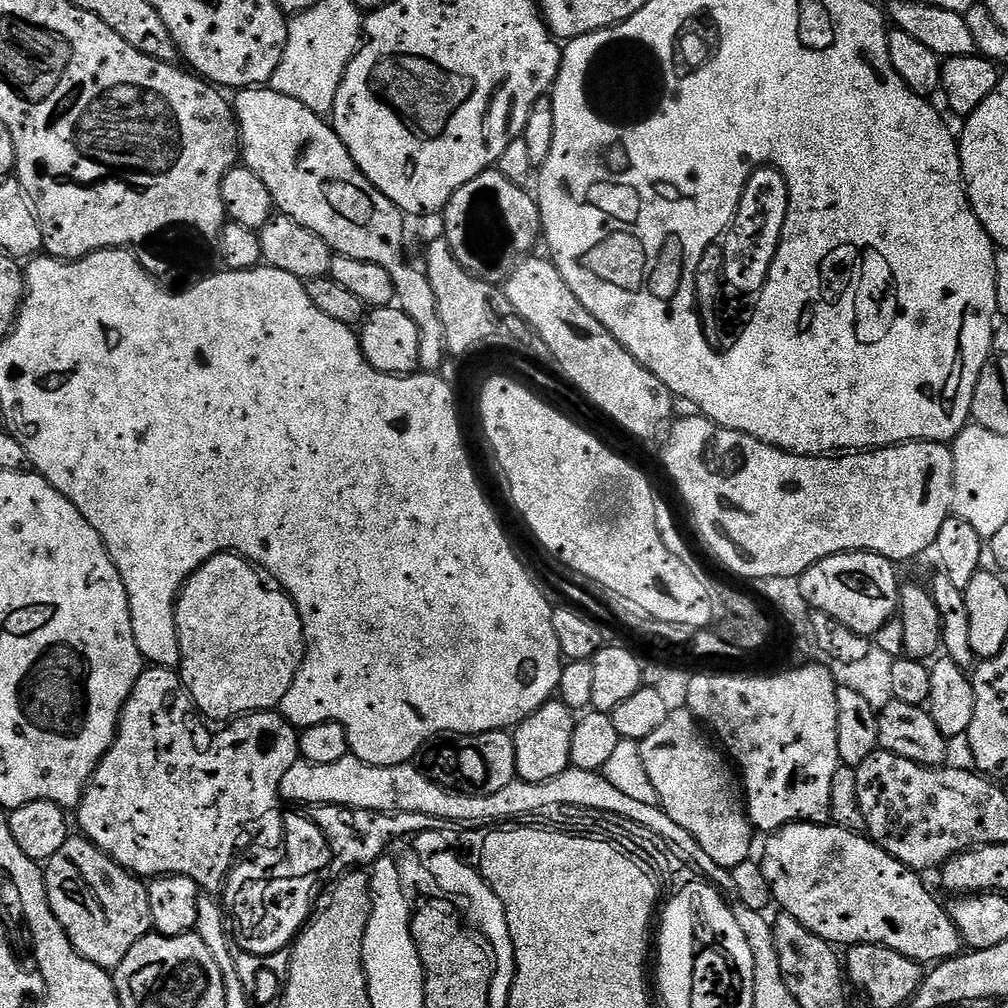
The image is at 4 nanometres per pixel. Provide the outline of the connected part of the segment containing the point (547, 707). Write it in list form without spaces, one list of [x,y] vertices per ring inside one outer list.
[[[559,698],[544,704],[530,718],[516,725],[512,741],[516,755],[516,775],[526,784],[545,784],[568,771],[570,758],[570,738],[574,738],[577,717],[573,709],[567,708]]]

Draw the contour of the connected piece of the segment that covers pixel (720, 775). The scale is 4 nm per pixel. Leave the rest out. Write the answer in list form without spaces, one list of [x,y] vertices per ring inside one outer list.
[[[673,707],[666,722],[662,722],[650,738],[639,741],[640,754],[650,782],[657,790],[659,807],[696,839],[718,867],[730,870],[753,855],[754,829],[748,822],[742,784],[733,765],[703,734],[701,725],[687,707]]]

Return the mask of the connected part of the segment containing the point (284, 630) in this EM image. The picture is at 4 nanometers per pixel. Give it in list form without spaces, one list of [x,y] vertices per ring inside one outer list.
[[[219,552],[185,582],[176,597],[176,633],[180,648],[178,675],[195,711],[205,721],[231,722],[250,712],[279,709],[306,651],[302,618],[284,587],[265,568],[256,567],[235,552]]]

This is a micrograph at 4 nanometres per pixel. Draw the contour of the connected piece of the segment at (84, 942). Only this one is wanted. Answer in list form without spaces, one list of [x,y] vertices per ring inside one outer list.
[[[69,835],[62,850],[58,850],[58,854],[54,854],[54,858],[46,862],[44,881],[46,894],[50,898],[50,910],[54,910],[54,918],[62,922],[66,938],[70,938],[74,950],[78,950],[82,958],[94,962],[99,968],[115,970],[122,958],[126,958],[126,954],[134,950],[136,943],[153,931],[147,883],[141,877],[126,871],[121,864],[114,862],[83,835]]]

